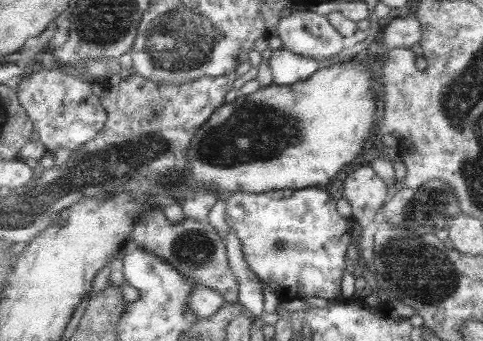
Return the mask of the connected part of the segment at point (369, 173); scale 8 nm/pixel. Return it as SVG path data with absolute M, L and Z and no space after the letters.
M371 166L360 168L348 176L344 182L342 197L349 201L352 208L352 218L360 230L376 220L378 210L390 197L390 185L376 174Z

